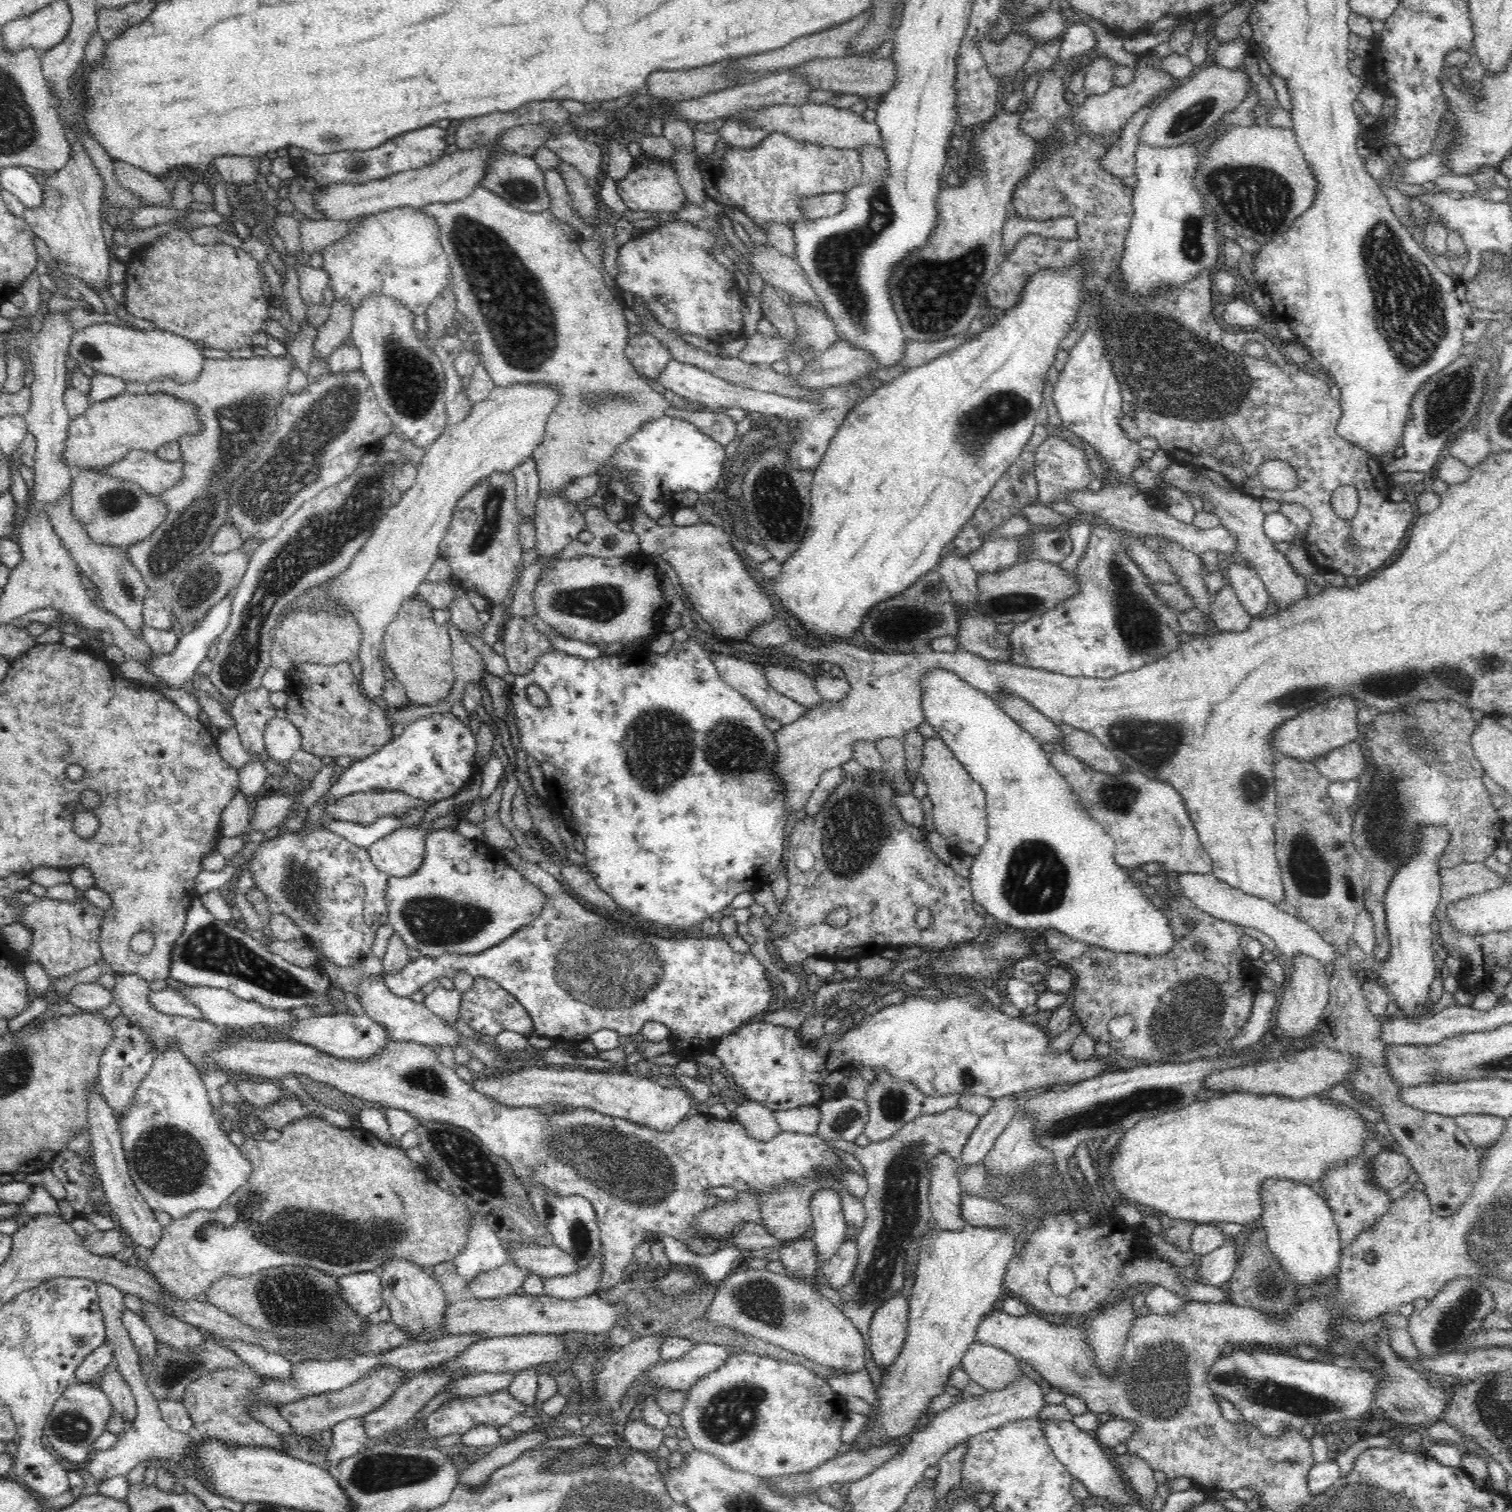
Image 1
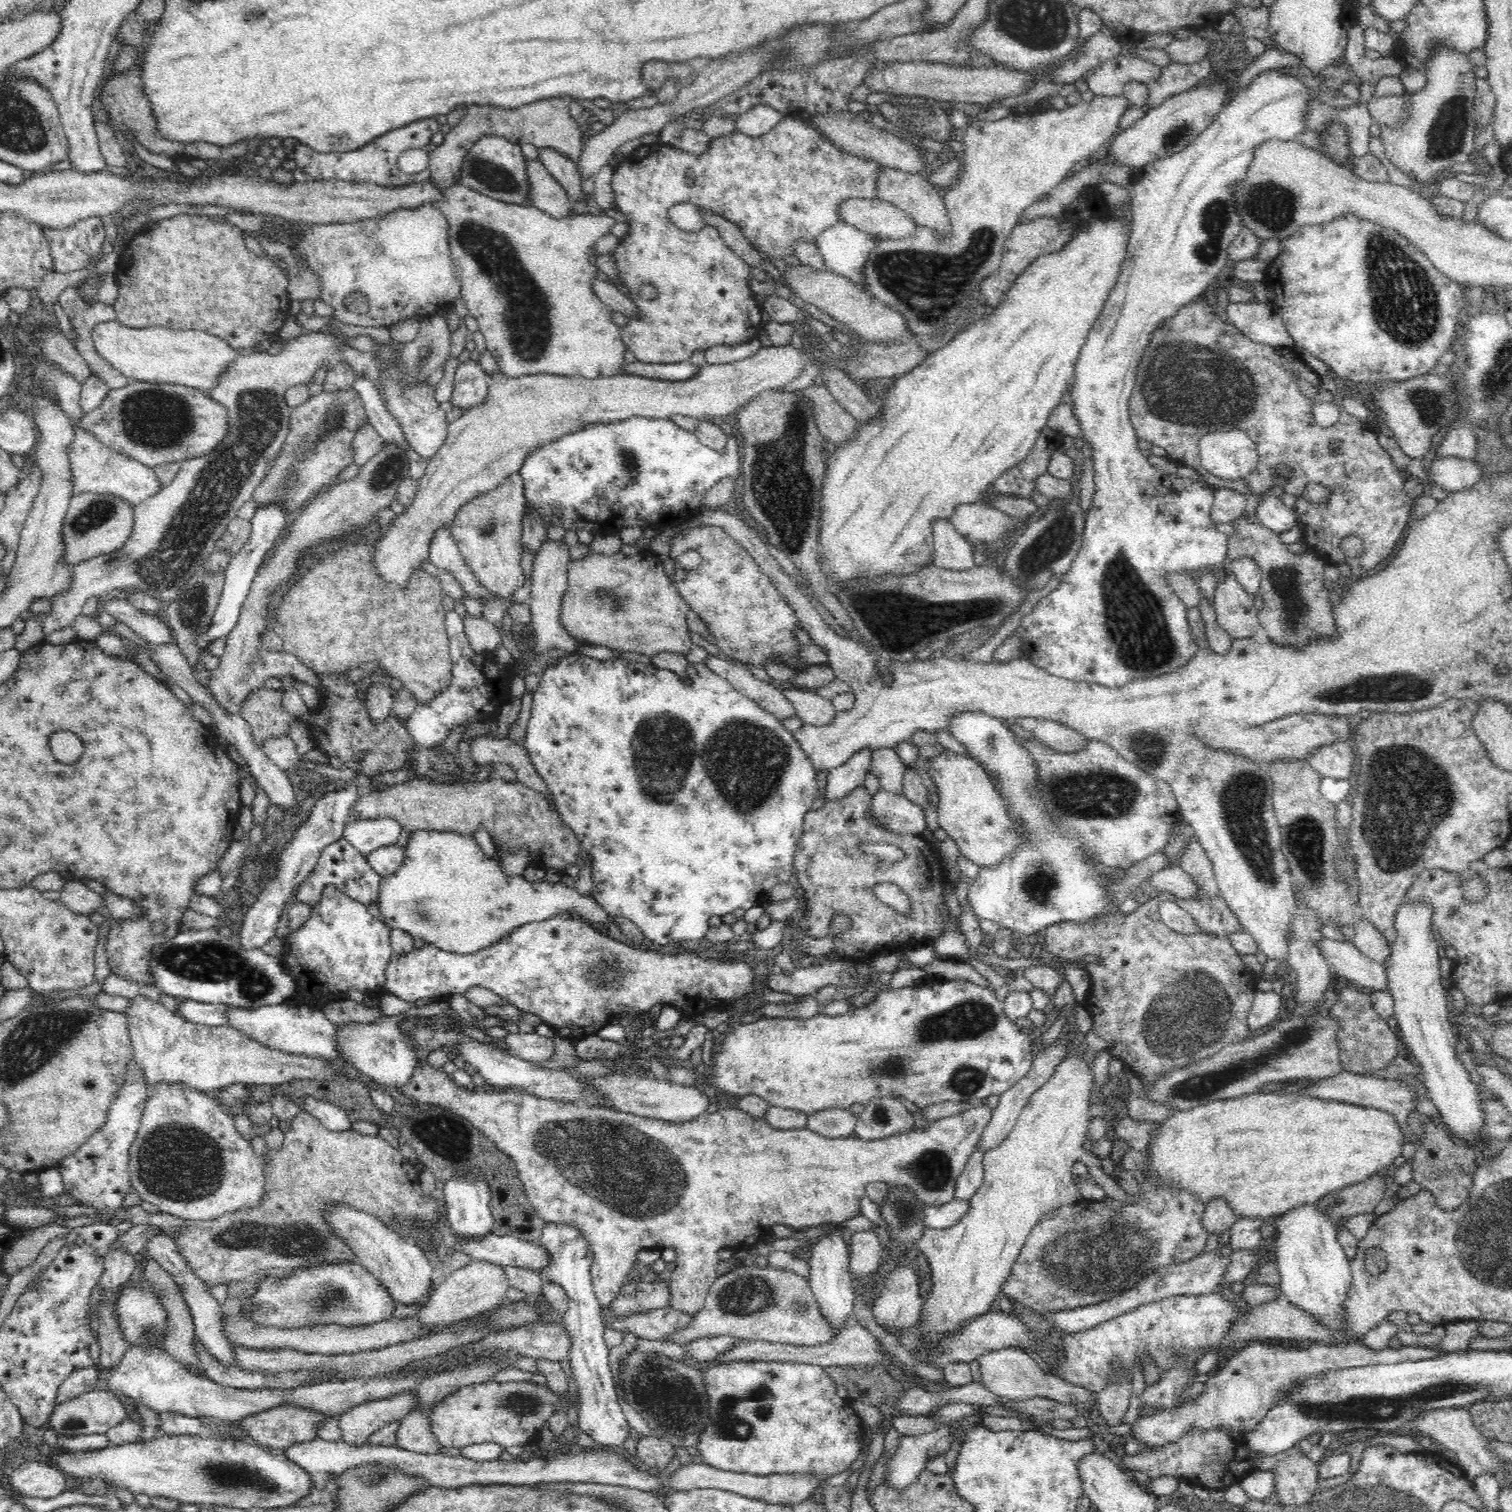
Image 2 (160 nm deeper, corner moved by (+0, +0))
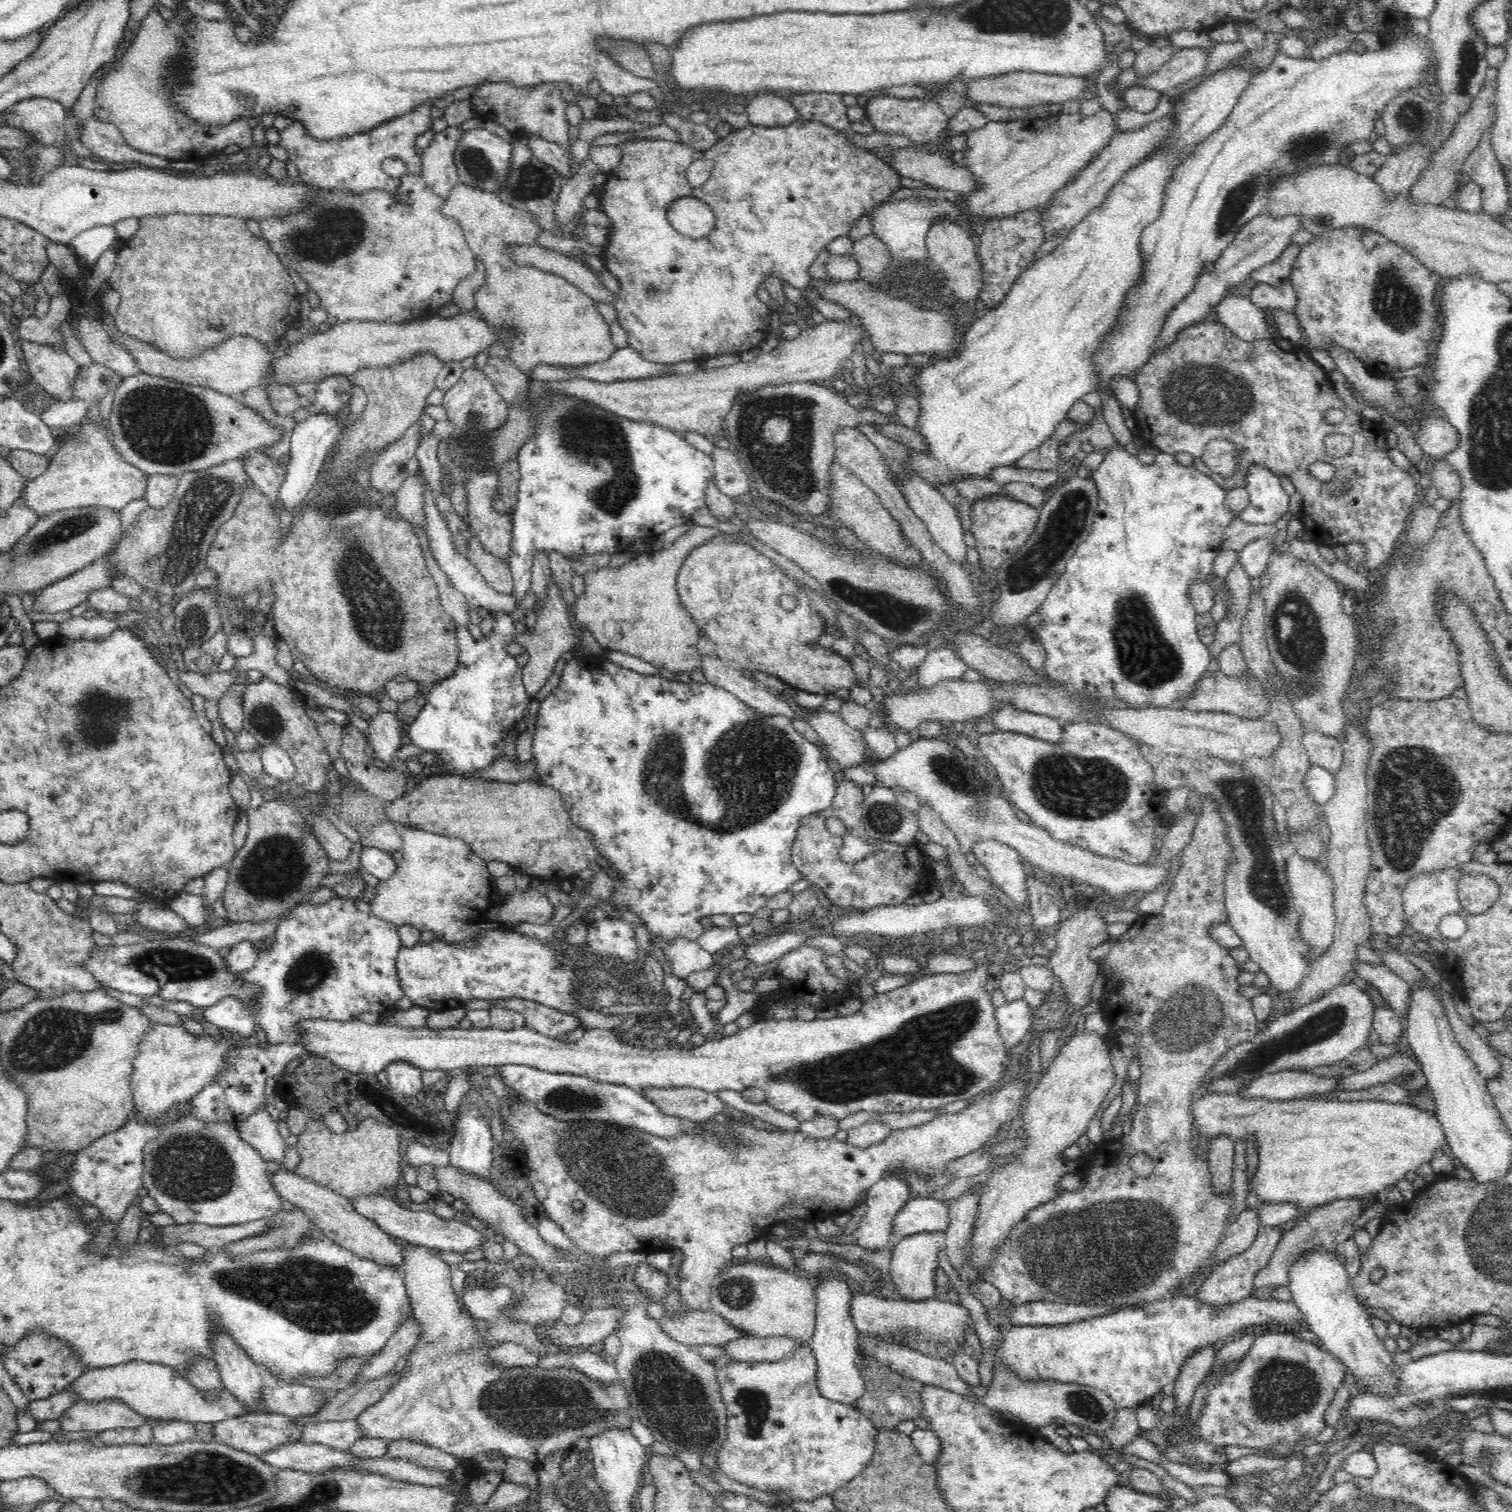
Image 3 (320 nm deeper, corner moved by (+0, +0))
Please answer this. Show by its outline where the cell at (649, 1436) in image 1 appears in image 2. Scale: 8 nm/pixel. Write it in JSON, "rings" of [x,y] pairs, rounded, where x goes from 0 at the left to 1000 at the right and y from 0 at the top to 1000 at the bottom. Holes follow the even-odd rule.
{"rings":[[[433,950],[425,950],[421,953],[421,964],[430,971],[437,971],[437,974],[447,963],[446,956],[440,951]]]}

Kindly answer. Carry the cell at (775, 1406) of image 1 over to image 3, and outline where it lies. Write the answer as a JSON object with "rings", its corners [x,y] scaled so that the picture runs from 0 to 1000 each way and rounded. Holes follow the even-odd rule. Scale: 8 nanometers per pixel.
{"rings":[[[536,889],[528,892],[524,897],[517,898],[517,899],[511,901],[492,900],[484,901],[481,903],[475,901],[474,911],[475,911],[475,916],[476,917],[479,931],[480,931],[480,936],[481,936],[481,940],[480,940],[480,942],[481,942],[481,951],[479,952],[479,956],[476,958],[476,960],[474,962],[476,975],[485,978],[491,982],[493,981],[493,983],[505,985],[505,987],[514,987],[514,988],[520,988],[521,987],[525,993],[532,992],[536,993],[536,992],[538,992],[541,989],[551,989],[554,984],[557,984],[557,983],[566,978],[574,970],[574,967],[577,966],[577,963],[579,960],[579,951],[581,948],[580,943],[575,938],[572,938],[571,935],[566,931],[548,926],[542,923],[540,915],[540,897]]]}

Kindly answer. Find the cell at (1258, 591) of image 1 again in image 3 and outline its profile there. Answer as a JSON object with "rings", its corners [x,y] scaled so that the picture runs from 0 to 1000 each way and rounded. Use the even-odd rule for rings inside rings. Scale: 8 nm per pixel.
{"rings":[[[833,355],[828,356],[819,366],[818,372],[823,375],[827,384],[835,382],[840,372],[840,365],[842,364],[842,356]]]}

